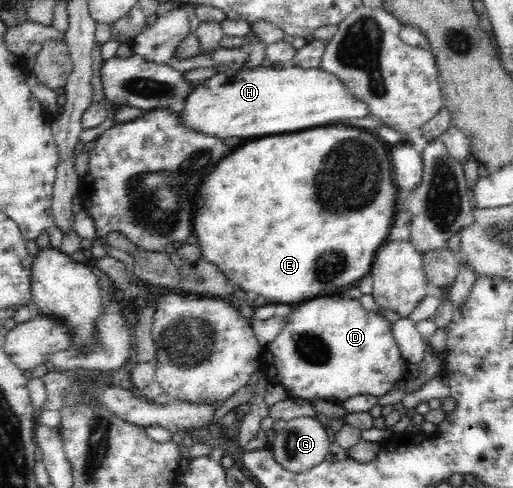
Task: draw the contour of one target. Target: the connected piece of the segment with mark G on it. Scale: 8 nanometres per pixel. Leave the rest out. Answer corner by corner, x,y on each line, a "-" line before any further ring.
298,416
288,420
285,426
275,431
274,440
269,444
273,457
289,471
301,472
325,461
329,452
329,436
325,426
315,417

